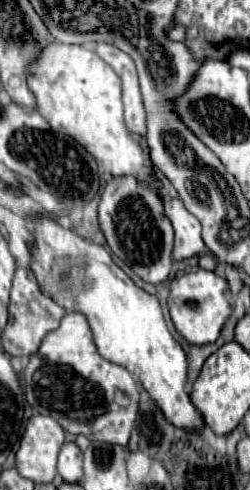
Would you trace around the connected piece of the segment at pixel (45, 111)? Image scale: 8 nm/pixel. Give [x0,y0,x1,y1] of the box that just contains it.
[28,41,154,185]

